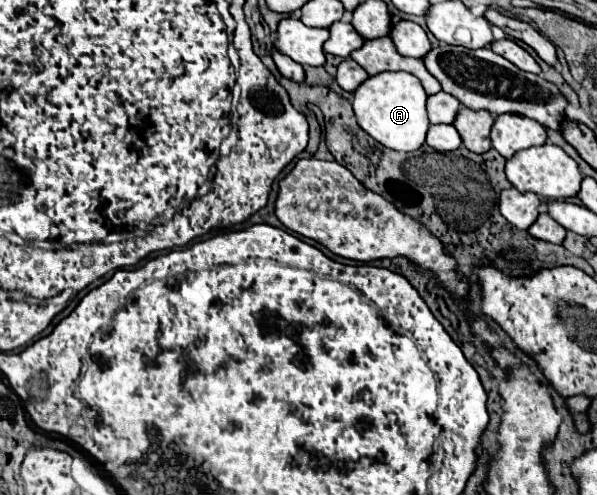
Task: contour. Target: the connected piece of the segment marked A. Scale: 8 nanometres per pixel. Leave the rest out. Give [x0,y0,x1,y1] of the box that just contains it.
[354,72,428,152]

